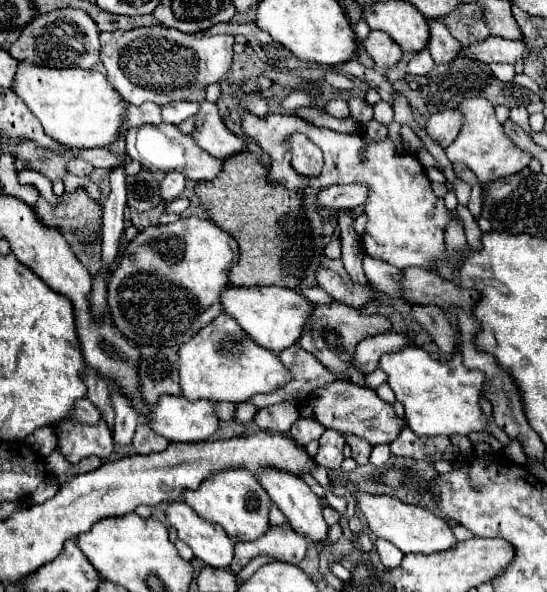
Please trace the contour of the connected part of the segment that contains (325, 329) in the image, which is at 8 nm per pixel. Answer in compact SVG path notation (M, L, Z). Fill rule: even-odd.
M329 302L329 304L313 304L313 310L305 322L305 328L297 340L297 346L301 346L303 350L311 352L321 364L325 364L327 368L331 368L331 372L337 374L349 374L353 384L365 386L361 384L363 374L355 372L349 368L351 364L351 354L357 342L361 342L365 336L371 334L379 334L379 332L387 332L391 328L389 318L385 316L361 316L355 308L349 308L341 302Z

